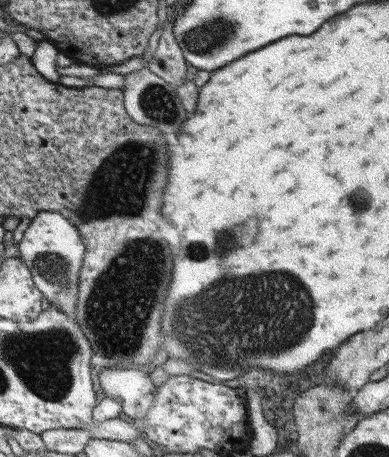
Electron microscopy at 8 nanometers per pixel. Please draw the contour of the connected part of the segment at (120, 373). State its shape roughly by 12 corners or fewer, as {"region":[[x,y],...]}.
{"region":[[102,367],[105,396],[124,414],[144,419],[156,386],[142,368]]}

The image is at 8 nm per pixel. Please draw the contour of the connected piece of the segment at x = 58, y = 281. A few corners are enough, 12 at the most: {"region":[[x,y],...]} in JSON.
{"region":[[40,212],[18,245],[37,288],[76,316],[80,228]]}

